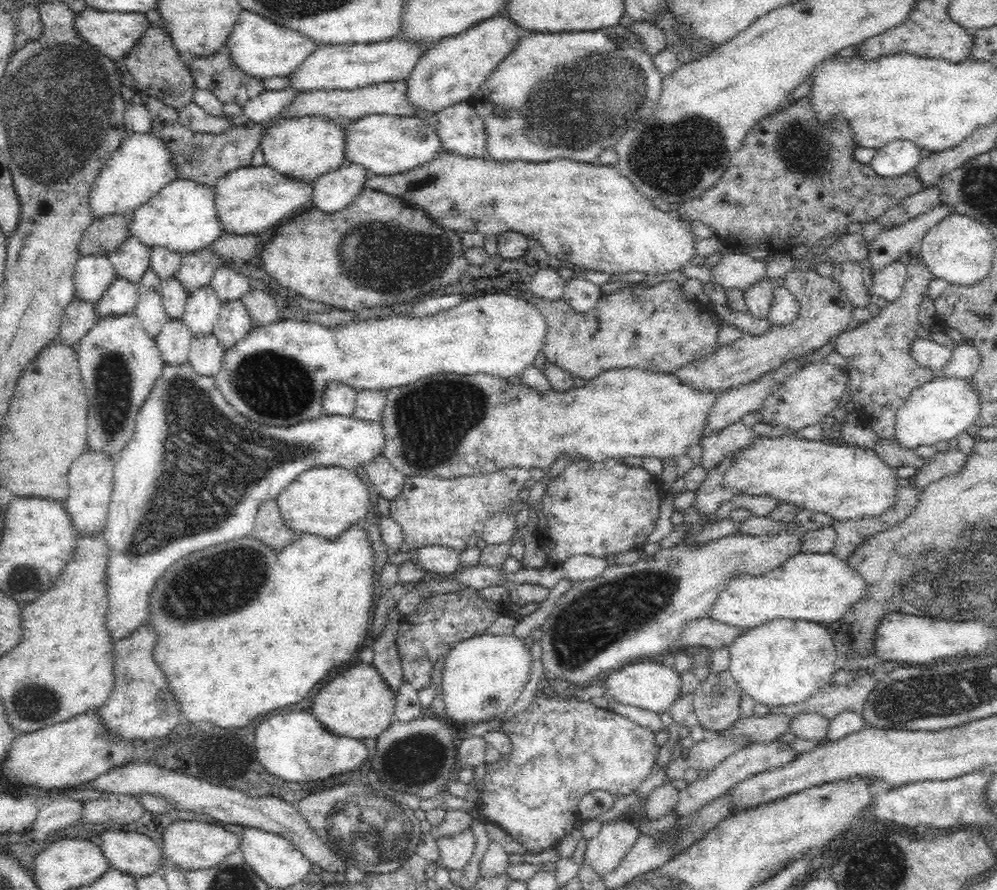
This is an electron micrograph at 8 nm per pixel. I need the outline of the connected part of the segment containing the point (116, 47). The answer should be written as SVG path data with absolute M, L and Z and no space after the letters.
M86 7L85 10L74 13L73 23L77 35L101 54L121 63L130 49L142 36L144 29L150 25L145 13L140 12L106 12Z

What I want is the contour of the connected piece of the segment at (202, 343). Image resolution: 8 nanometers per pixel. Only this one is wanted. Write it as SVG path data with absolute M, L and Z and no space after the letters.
M214 334L193 337L187 364L194 369L196 374L214 377L220 372L224 354L225 349Z

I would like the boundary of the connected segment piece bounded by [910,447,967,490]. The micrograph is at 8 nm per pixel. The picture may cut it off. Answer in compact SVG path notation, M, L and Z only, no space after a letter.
M950 447L946 451L938 451L928 459L928 464L924 468L917 470L915 477L910 481L910 485L922 490L935 480L956 475L964 468L966 460L967 456L958 447Z

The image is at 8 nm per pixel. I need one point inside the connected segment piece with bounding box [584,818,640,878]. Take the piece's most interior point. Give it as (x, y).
(604, 853)

